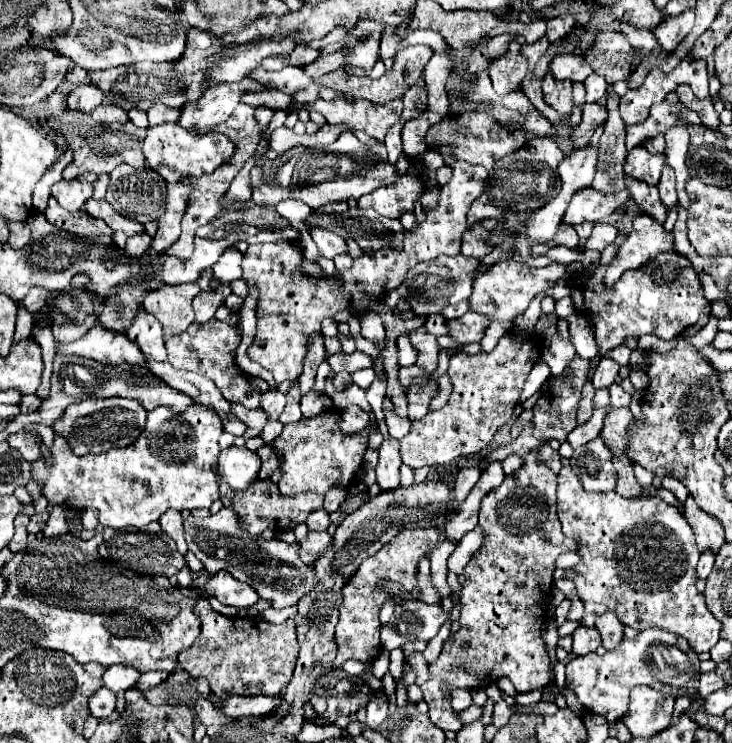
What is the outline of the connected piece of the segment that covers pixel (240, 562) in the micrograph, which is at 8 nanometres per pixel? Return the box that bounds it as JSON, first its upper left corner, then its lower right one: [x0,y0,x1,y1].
[185,508,317,610]

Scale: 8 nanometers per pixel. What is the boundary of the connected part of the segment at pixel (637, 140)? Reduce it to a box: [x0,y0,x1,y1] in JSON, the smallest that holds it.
[625,100,703,150]

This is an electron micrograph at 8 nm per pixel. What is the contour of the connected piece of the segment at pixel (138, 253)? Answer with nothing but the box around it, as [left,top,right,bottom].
[127,234,151,260]

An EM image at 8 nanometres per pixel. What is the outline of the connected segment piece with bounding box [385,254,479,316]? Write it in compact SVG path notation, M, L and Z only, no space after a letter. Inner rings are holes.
M461 254L457 256L445 256L443 262L433 260L433 262L419 262L409 274L405 284L401 284L401 288L391 290L385 296L385 302L391 310L397 310L397 302L399 300L407 300L407 302L417 302L417 306L413 306L413 310L417 312L417 316L425 316L425 314L437 314L441 312L445 306L449 304L457 304L461 300L467 300L471 296L473 290L473 282L471 276L477 270L479 260L475 258L465 258Z

